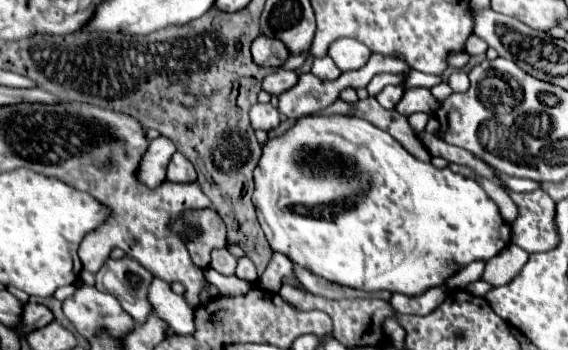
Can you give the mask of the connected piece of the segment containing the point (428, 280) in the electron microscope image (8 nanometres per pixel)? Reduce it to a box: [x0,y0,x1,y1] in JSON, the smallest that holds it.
[254,116,510,296]

